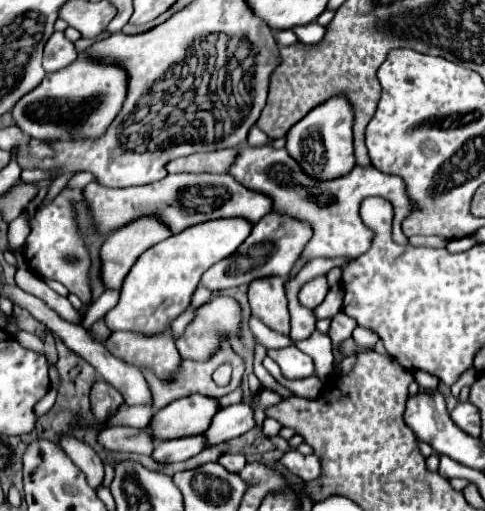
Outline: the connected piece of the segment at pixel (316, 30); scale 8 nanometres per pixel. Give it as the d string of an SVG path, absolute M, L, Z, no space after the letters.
M316 21L304 25L304 27L296 27L294 33L298 35L298 39L305 44L319 43L326 33L326 28L319 25Z

